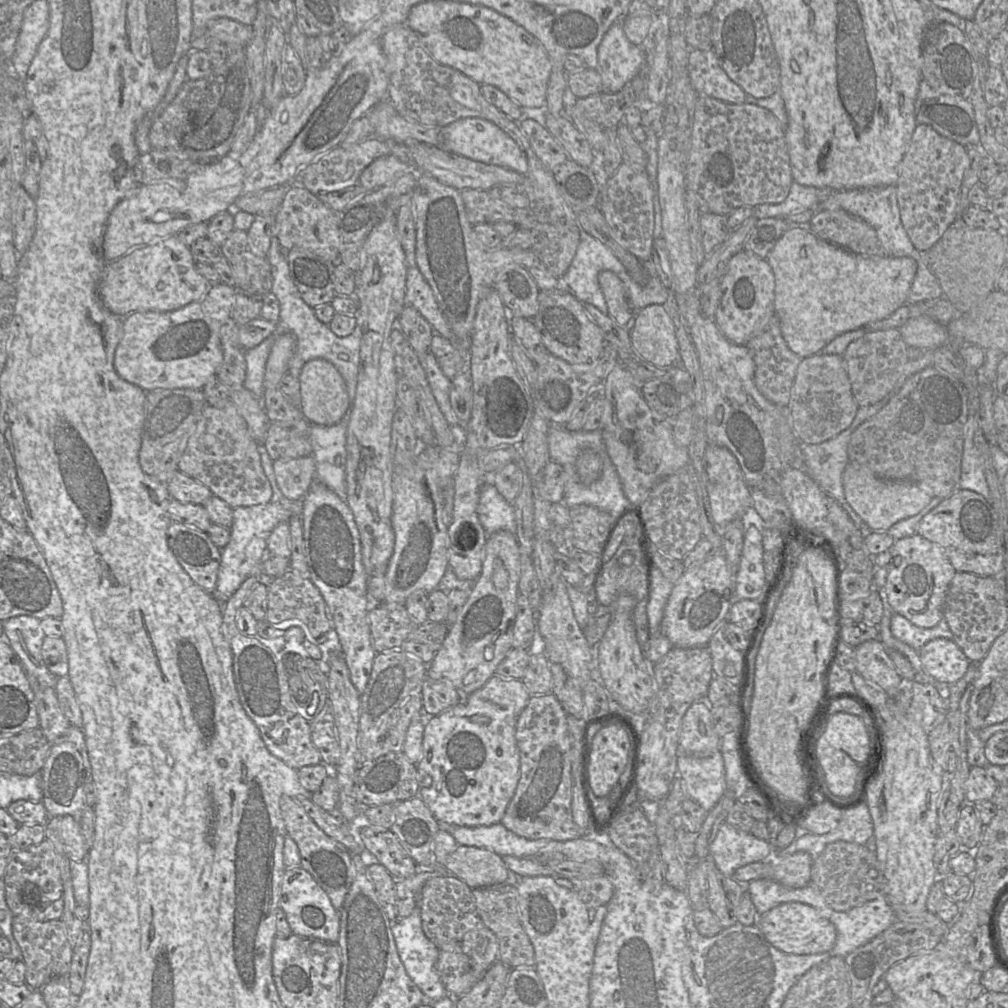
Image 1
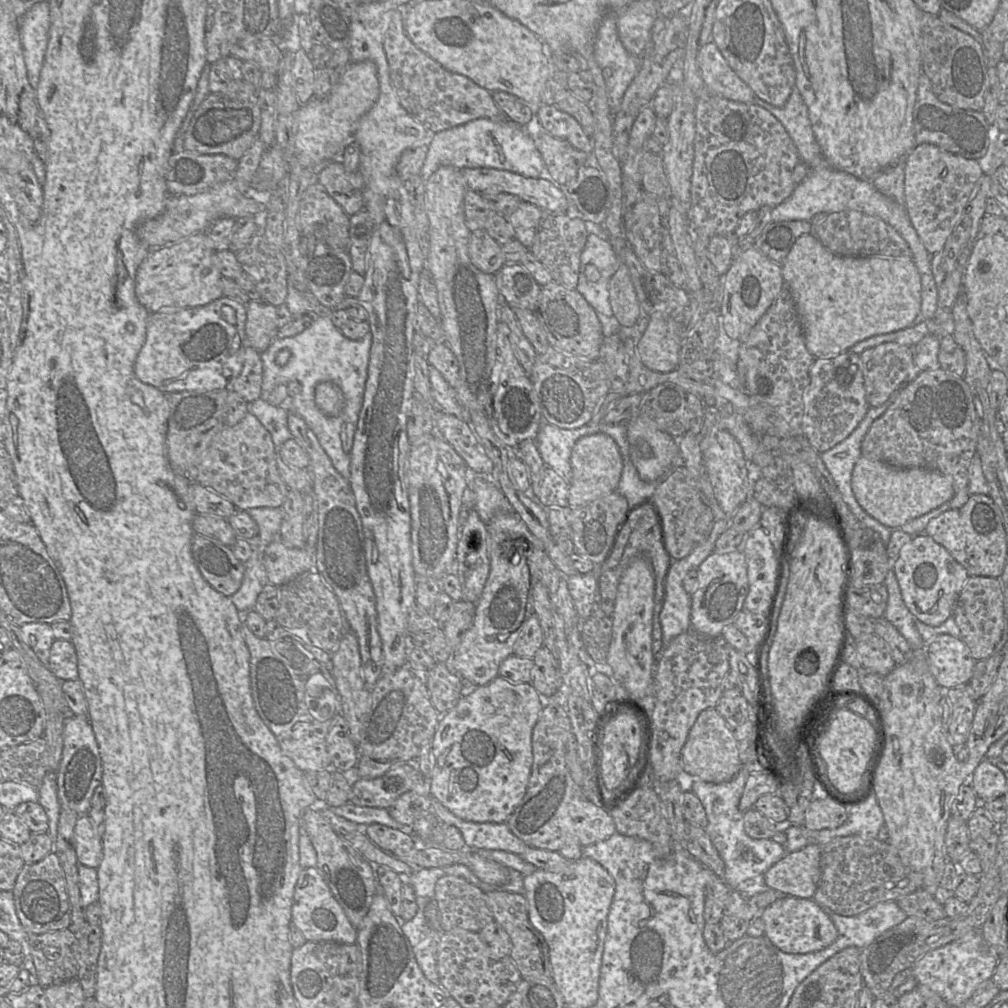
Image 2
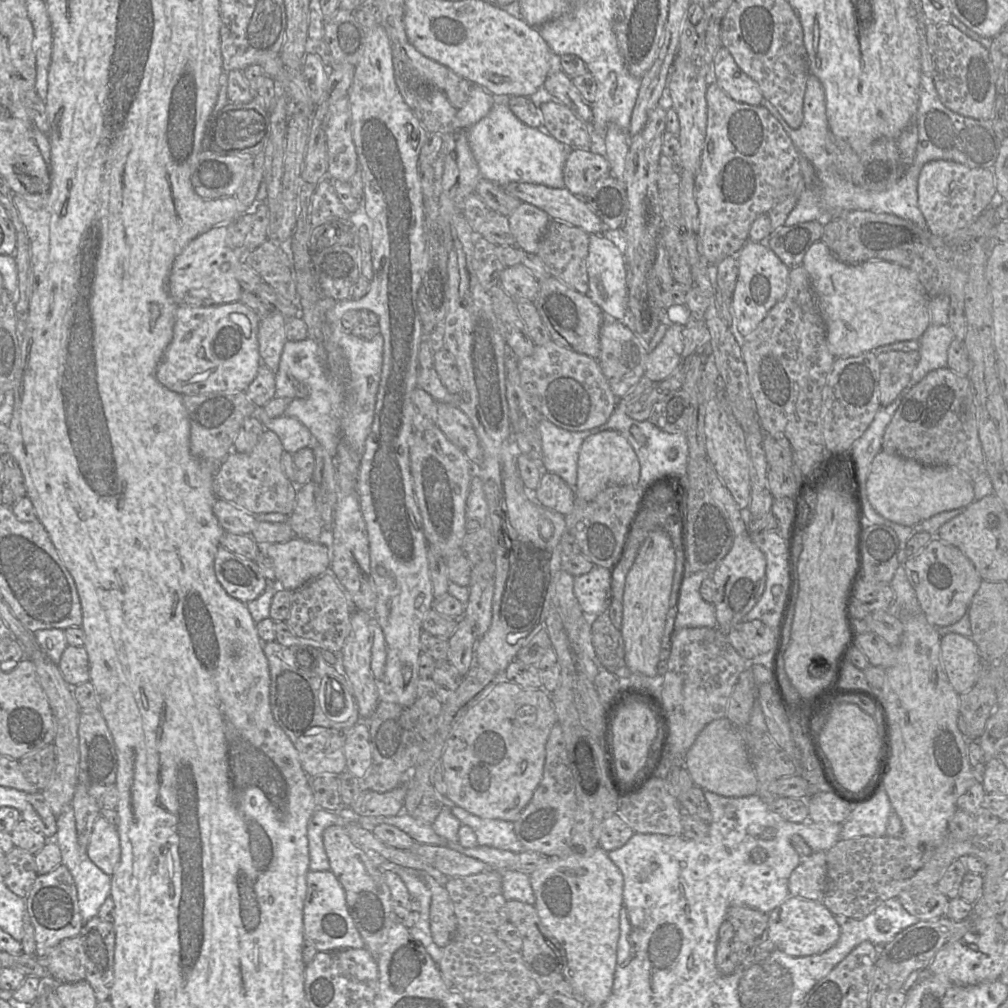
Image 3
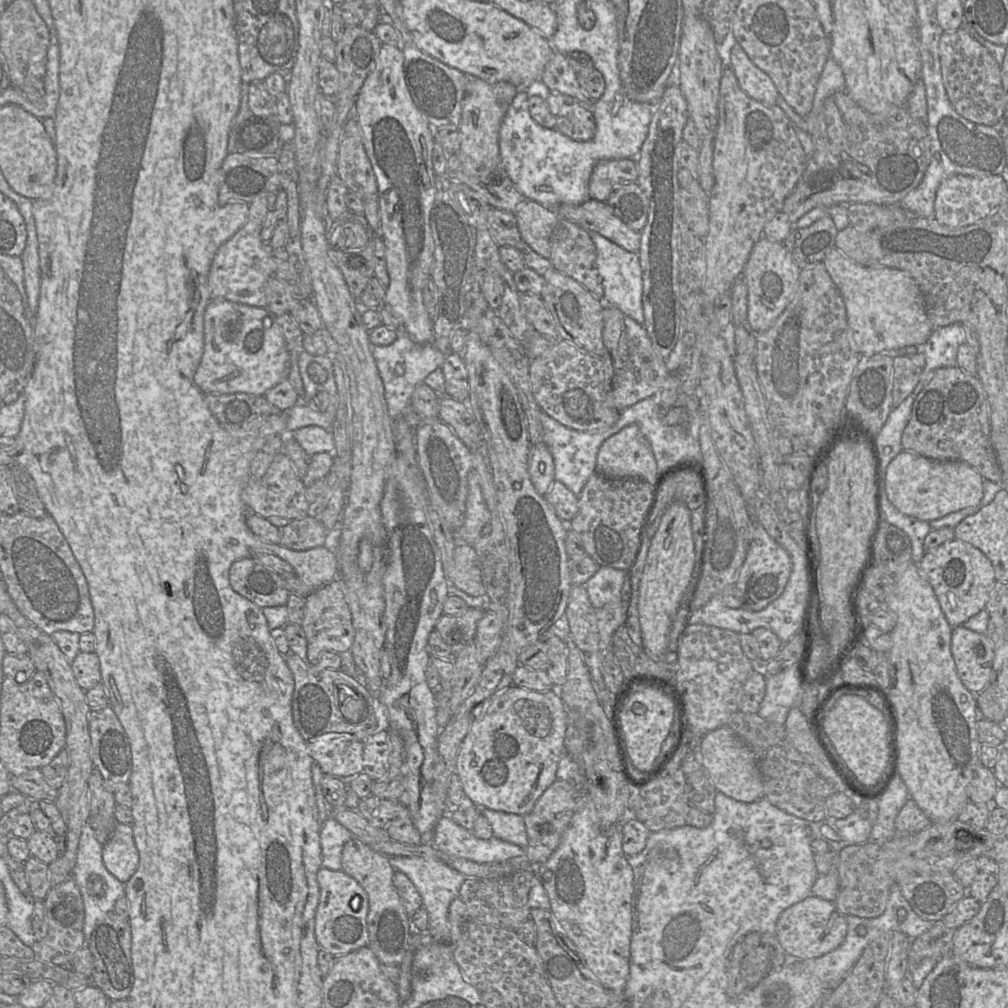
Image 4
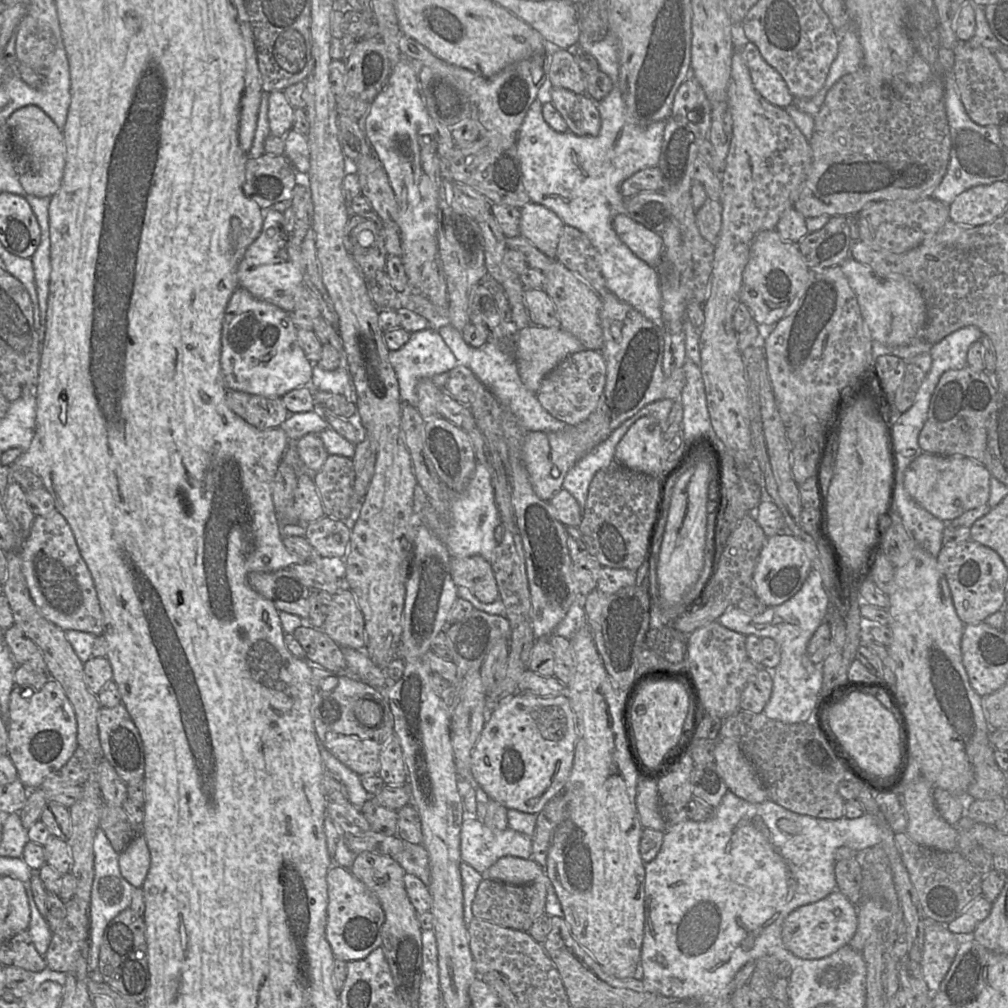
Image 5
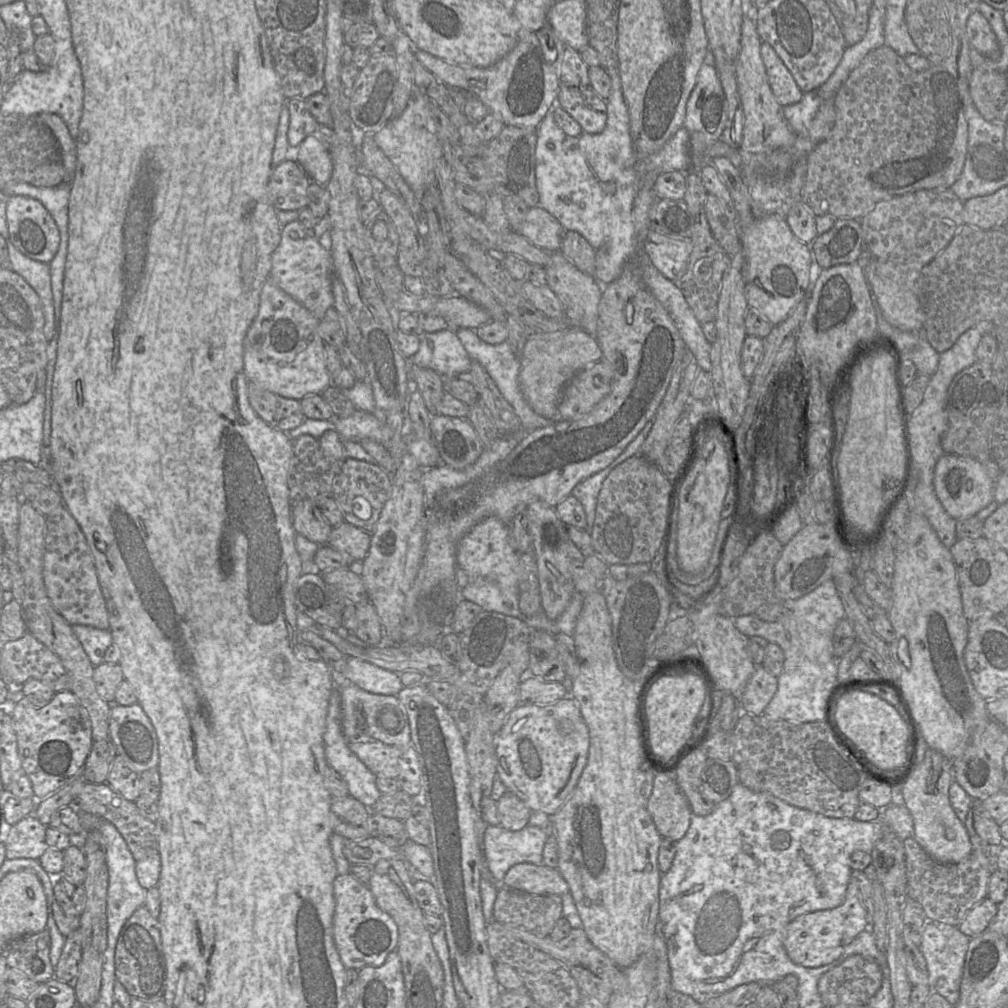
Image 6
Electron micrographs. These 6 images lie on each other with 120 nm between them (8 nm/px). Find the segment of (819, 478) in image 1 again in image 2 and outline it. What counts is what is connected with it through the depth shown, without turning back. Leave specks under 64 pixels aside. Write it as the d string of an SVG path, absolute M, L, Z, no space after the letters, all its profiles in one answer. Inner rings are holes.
M893 392L890 395L890 397L887 399L887 401L884 402L881 406L869 407L864 418L861 420L861 422L857 425L857 427L853 430L853 432L846 439L844 439L843 441L835 445L833 448L820 453L820 457L822 461L824 462L826 468L828 469L831 477L833 478L843 500L846 502L850 510L853 512L853 514L857 517L859 521L861 521L868 528L872 529L873 531L877 532L880 535L882 541L885 543L885 547L891 535L891 532L889 531L890 528L882 525L880 522L872 518L858 504L851 489L851 476L852 476L852 471L856 462L862 456L861 444L870 426L877 418L879 418L882 414L885 413L888 407L896 399L897 399L896 395L894 395L894 392Z

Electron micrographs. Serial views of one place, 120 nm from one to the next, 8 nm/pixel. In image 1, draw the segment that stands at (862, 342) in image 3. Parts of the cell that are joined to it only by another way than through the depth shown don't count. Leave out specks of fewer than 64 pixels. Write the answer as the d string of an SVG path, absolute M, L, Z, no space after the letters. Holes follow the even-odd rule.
M790 228L766 257L775 276L774 312L789 348L801 358L821 353L834 338L889 317L906 304L917 262L910 257L861 255L817 237L803 228Z

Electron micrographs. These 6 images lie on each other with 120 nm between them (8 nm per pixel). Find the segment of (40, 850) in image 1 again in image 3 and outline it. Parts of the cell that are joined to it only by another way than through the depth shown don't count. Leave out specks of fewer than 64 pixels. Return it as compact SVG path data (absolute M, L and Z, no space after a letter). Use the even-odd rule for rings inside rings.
M63 864L47 874L38 875L24 897L24 902L26 914L34 928L37 958L44 958L61 941L78 936L82 921L77 889L69 870Z

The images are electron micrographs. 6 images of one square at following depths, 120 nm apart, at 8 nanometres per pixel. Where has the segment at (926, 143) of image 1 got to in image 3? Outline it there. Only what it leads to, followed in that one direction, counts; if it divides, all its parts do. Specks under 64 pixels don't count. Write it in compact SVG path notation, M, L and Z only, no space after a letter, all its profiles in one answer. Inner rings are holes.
M933 160L922 167L917 185L918 207L922 212L926 227L937 236L945 237L973 223L996 201L996 179L992 169L971 168L948 160Z

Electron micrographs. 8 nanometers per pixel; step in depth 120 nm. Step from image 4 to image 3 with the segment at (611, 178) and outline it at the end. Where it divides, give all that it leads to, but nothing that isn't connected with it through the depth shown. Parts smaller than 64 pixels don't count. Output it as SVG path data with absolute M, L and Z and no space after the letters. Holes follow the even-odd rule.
M570 149L563 167L564 187L583 197L601 177L609 174L610 165L604 155L589 149Z

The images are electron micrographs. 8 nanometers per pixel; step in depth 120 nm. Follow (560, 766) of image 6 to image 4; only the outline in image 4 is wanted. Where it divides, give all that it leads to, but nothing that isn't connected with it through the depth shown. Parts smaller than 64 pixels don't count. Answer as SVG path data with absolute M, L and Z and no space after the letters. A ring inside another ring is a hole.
M512 684L504 691L500 692L489 704L487 710L477 718L471 725L465 736L457 756L455 773L459 776L465 795L479 808L488 808L506 813L513 813L524 816L535 806L539 797L554 782L558 763L566 753L565 735L568 726L567 709L558 694L558 688L548 691L534 691Z

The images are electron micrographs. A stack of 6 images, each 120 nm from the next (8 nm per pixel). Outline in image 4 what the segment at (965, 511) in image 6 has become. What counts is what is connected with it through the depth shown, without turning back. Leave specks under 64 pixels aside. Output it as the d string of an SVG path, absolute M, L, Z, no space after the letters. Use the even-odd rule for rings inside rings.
M902 451L885 470L884 491L888 501L899 512L930 522L963 508L979 505L983 495L983 478L965 462L936 461Z

